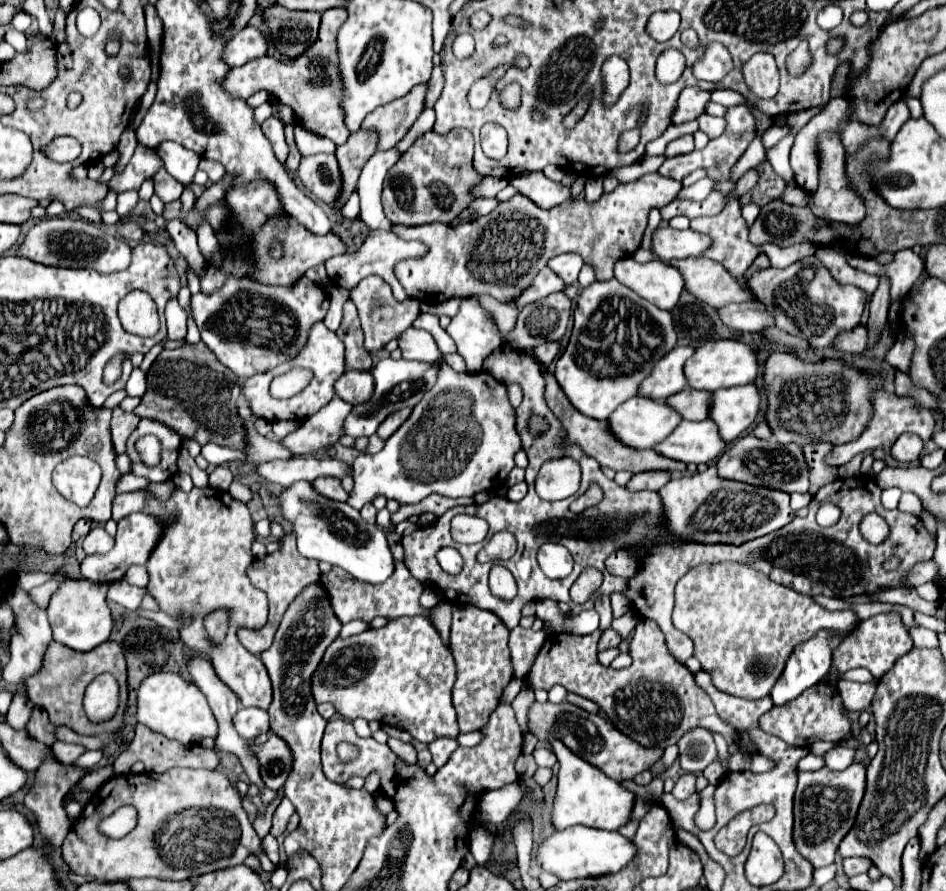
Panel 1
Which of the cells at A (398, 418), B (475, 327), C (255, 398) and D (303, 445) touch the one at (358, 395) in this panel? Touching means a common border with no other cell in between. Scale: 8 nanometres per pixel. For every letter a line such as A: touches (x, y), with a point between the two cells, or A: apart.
A: apart
B: apart
C: touches (336, 382)
D: touches (344, 400)

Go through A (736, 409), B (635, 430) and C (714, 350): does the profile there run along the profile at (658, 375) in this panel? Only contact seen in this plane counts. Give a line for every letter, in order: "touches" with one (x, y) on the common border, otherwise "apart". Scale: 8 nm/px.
A: apart
B: touches (651, 398)
C: touches (683, 367)

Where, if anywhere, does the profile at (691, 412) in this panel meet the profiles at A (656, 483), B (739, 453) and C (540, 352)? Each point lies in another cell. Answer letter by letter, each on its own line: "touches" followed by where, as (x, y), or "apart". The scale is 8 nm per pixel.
A: apart
B: apart
C: apart

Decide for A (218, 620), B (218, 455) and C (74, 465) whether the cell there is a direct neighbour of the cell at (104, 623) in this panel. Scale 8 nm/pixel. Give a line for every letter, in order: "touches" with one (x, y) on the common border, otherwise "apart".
A: apart
B: apart
C: apart

